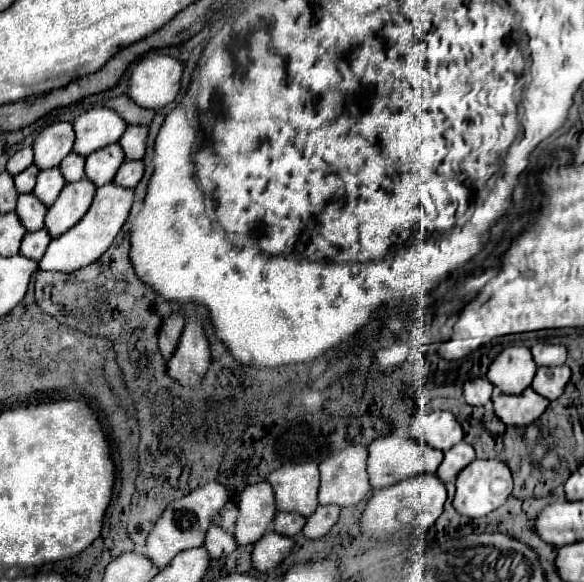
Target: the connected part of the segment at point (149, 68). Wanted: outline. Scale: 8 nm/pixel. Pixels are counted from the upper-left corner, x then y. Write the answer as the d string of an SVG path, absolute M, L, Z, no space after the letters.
M147 54L131 70L127 96L141 108L159 110L175 100L181 88L183 64L165 54Z

